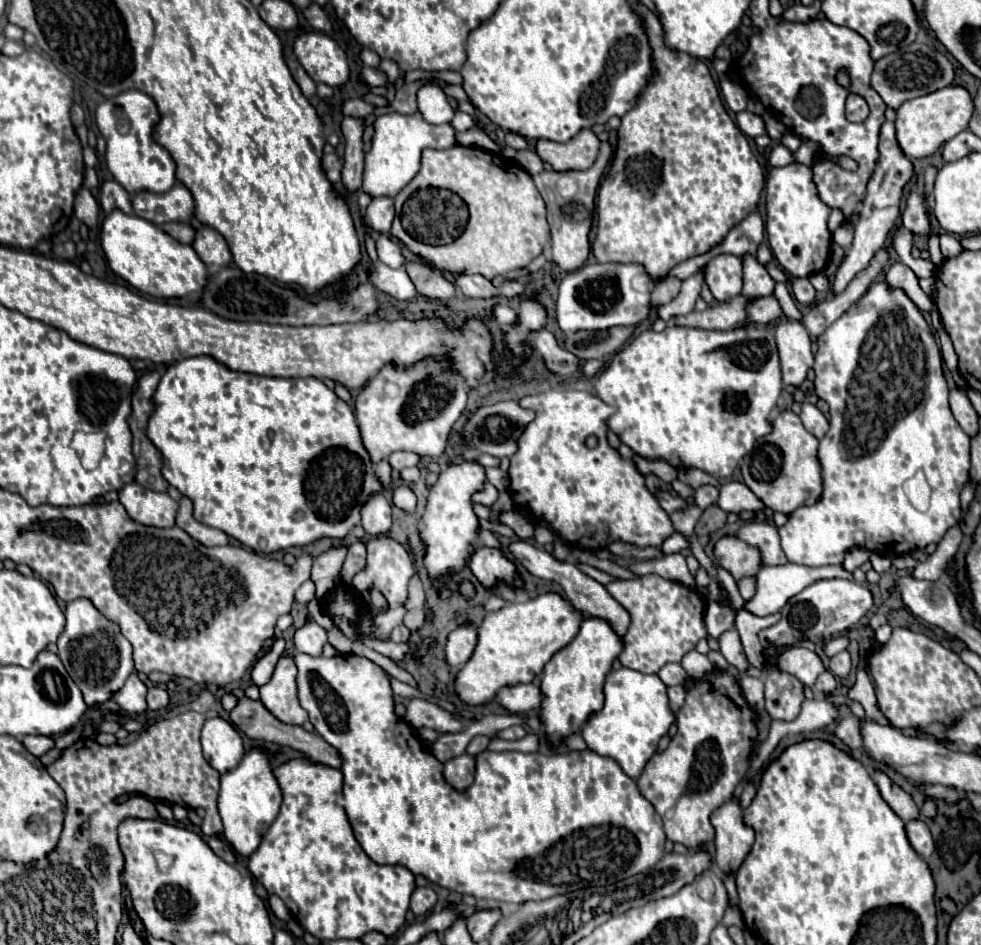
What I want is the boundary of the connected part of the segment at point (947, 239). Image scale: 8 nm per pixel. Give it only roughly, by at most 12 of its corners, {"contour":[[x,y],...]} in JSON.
{"contour":[[941,235],[941,253],[945,259],[963,251],[953,235]]}

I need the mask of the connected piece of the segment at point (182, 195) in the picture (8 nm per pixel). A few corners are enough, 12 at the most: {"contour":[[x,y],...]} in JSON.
{"contour":[[183,183],[167,193],[139,191],[135,215],[155,225],[187,223],[193,197]]}

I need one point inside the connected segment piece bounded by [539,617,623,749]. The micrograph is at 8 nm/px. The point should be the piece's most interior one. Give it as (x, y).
(571, 684)

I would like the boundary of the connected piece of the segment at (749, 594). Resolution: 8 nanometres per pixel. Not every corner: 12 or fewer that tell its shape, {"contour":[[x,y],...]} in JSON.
{"contour":[[741,577],[737,581],[741,597],[753,599],[757,591],[757,577]]}

